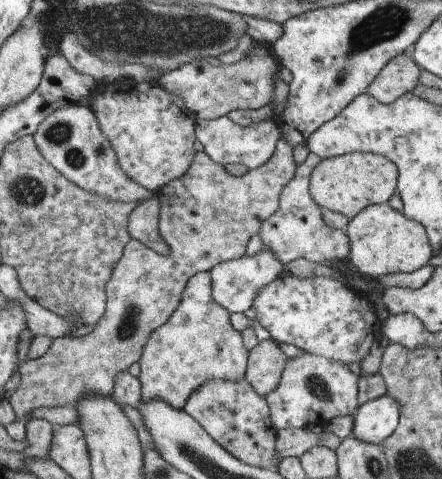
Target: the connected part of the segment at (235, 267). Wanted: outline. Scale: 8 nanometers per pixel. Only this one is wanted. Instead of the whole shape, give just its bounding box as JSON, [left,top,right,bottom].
[211,248,285,313]

